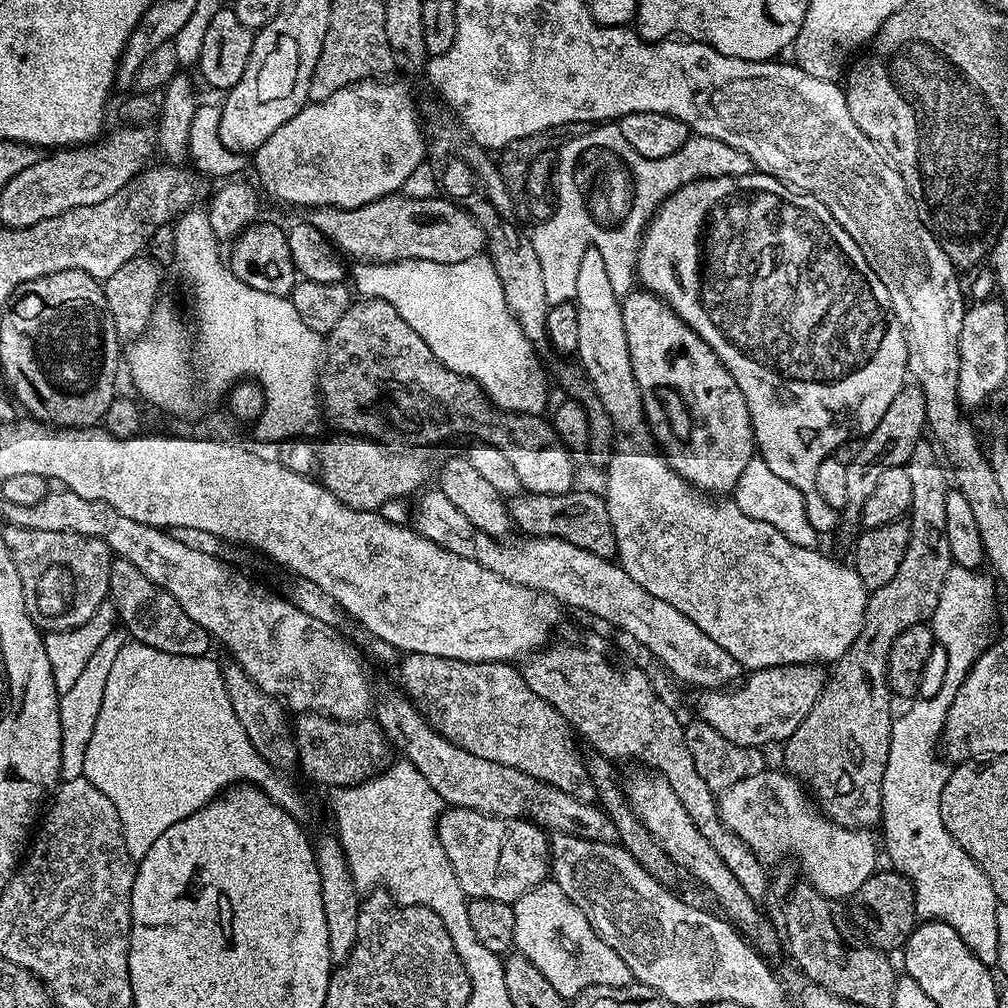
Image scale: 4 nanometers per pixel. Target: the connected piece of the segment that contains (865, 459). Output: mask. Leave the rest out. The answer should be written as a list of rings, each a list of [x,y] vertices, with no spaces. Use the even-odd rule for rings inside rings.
[[[915,382],[905,383],[904,387],[898,390],[898,394],[894,394],[894,399],[891,400],[886,414],[882,414],[878,426],[874,426],[870,435],[863,437],[861,444],[864,445],[859,445],[855,449],[853,461],[848,465],[846,470],[848,501],[842,510],[842,520],[845,525],[860,524],[860,511],[866,498],[870,498],[874,486],[878,486],[878,478],[885,470],[903,468],[907,465],[910,454],[914,454],[914,446],[922,442],[920,431],[922,433],[925,431],[927,423],[926,398],[922,390]]]

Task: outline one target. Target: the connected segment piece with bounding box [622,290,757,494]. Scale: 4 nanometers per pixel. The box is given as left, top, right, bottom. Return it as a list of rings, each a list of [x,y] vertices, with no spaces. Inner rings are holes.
[[[639,290],[622,300],[622,322],[626,326],[628,349],[632,359],[634,378],[640,387],[640,397],[648,428],[668,465],[694,488],[705,494],[728,494],[735,489],[746,462],[750,462],[757,451],[756,439],[752,433],[750,410],[738,382],[722,366],[718,354],[698,338],[669,304],[658,299],[653,292]]]

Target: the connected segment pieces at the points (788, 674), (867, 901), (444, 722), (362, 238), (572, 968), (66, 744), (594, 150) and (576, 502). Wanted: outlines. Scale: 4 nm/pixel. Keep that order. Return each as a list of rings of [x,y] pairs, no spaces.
[[[779,664],[773,668],[755,669],[749,676],[752,677],[748,681],[745,679],[731,690],[699,693],[699,719],[714,726],[722,738],[743,748],[763,749],[764,744],[779,745],[788,740],[790,734],[798,730],[802,718],[814,710],[826,683],[825,669],[818,664]]]
[[[877,870],[873,872],[862,886],[847,901],[846,911],[852,921],[852,927],[860,933],[863,939],[873,944],[880,952],[889,954],[894,950],[903,949],[910,934],[918,923],[916,915],[916,899],[914,886],[901,872],[895,870]]]
[[[410,652],[399,661],[399,668],[400,680],[404,683],[403,691],[412,698],[420,696],[419,703],[426,709],[436,731],[456,747],[478,758],[486,758],[490,762],[498,762],[502,766],[510,766],[514,770],[524,772],[535,780],[576,796],[579,800],[588,802],[593,799],[592,784],[588,780],[588,771],[584,768],[581,749],[576,749],[572,742],[572,729],[568,727],[562,714],[558,714],[554,706],[550,706],[550,702],[538,698],[538,694],[534,694],[534,690],[526,686],[523,671],[519,667],[508,662],[479,664],[454,658],[438,658],[434,654]]]
[[[383,196],[357,208],[318,208],[310,222],[336,245],[345,257],[366,264],[396,260],[425,260],[439,264],[466,262],[485,251],[484,232],[459,204],[447,199]]]
[[[549,878],[537,888],[531,888],[526,894],[522,894],[512,904],[512,909],[514,910],[515,951],[521,956],[530,958],[530,962],[534,962],[538,970],[542,970],[542,974],[546,974],[546,982],[550,982],[550,986],[554,986],[558,994],[566,998],[575,998],[579,992],[590,986],[621,988],[633,983],[634,977],[630,966],[626,966],[626,962],[618,958],[614,949],[606,946],[606,942],[590,926],[586,914],[582,914],[582,910],[578,910],[578,906],[574,906],[574,902],[566,898],[566,894],[562,894],[562,886],[558,886],[555,880]]]
[[[113,627],[102,642],[98,642],[98,650],[90,654],[82,666],[82,674],[70,680],[60,692],[60,721],[62,722],[62,758],[60,759],[60,780],[73,780],[84,774],[86,762],[86,746],[90,746],[90,738],[94,734],[94,722],[98,722],[98,710],[102,710],[102,693],[106,691],[106,678],[110,678],[110,669],[118,659],[118,650],[129,643],[130,637],[123,627]]]
[[[604,122],[589,127],[586,134],[559,149],[552,217],[539,221],[535,225],[536,233],[530,236],[534,254],[538,254],[542,265],[549,305],[575,301],[578,262],[582,262],[586,249],[596,248],[609,270],[615,269],[616,264],[635,265],[648,222],[668,197],[695,180],[745,176],[753,168],[752,159],[745,152],[718,142],[718,138],[692,134],[674,154],[651,160],[642,158],[622,138],[619,123]]]
[[[573,490],[566,494],[538,494],[537,492],[521,491],[507,501],[508,513],[512,516],[513,525],[525,536],[549,536],[550,538],[562,538],[574,546],[582,546],[582,550],[590,550],[590,554],[616,556],[616,539],[614,538],[614,526],[610,526],[610,514],[604,505],[603,495],[592,492],[579,492]]]

